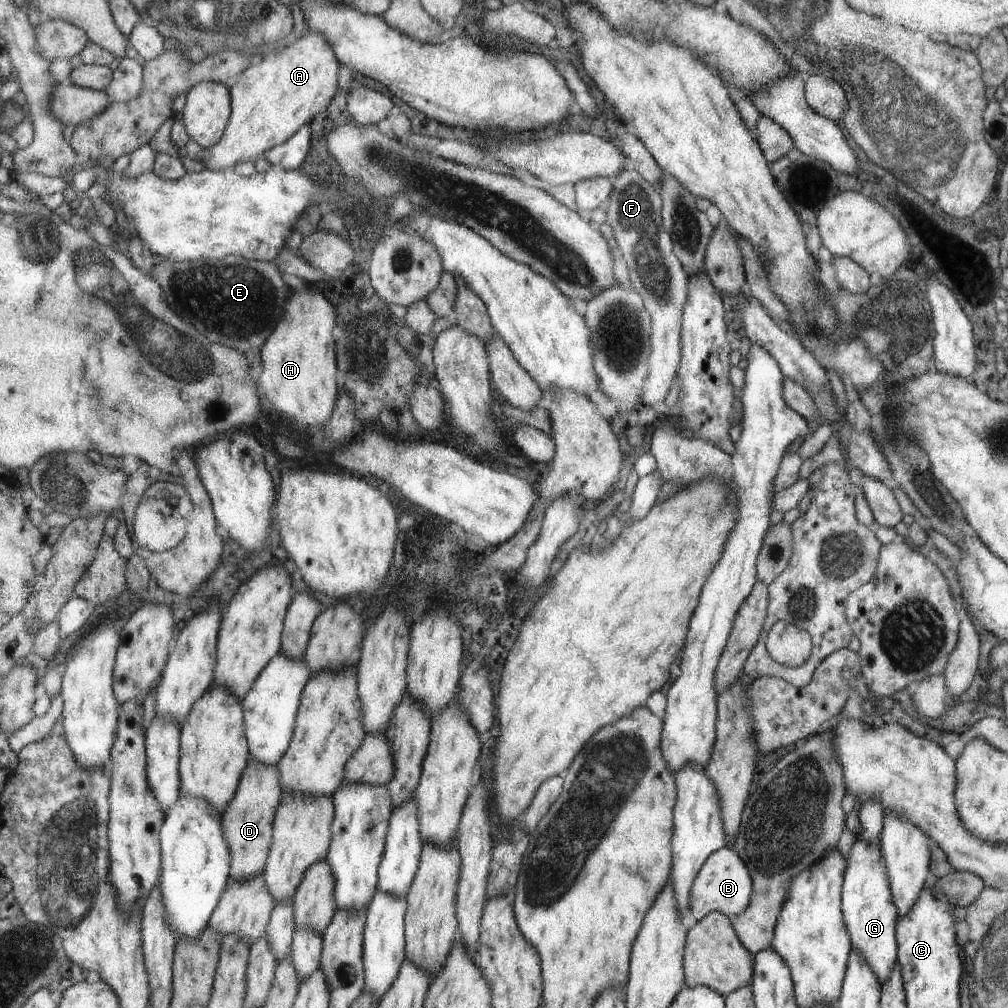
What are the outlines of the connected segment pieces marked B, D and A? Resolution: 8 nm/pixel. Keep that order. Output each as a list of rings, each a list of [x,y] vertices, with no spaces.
[[[729,846],[709,856],[690,888],[689,916],[696,922],[704,919],[710,912],[721,912],[730,918],[736,917],[749,908],[750,898],[753,896],[753,879],[749,875],[748,866]]]
[[[249,759],[248,767],[245,769],[242,780],[234,796],[233,804],[223,814],[223,828],[225,836],[233,853],[233,865],[231,878],[234,881],[246,881],[257,875],[262,875],[265,870],[269,849],[273,838],[273,824],[276,820],[278,808],[284,793],[281,790],[281,777],[278,772],[278,763],[274,766],[270,764],[258,764],[256,760]]]
[[[306,29],[305,35],[295,39],[288,46],[282,46],[274,53],[268,53],[264,59],[253,62],[245,72],[242,72],[231,86],[233,92],[233,116],[226,130],[224,139],[205,150],[202,163],[210,171],[228,171],[234,169],[240,162],[254,161],[256,156],[268,153],[271,149],[286,143],[306,124],[308,118],[320,114],[332,100],[336,92],[336,78],[338,78],[338,62],[333,50],[326,40],[319,34]]]

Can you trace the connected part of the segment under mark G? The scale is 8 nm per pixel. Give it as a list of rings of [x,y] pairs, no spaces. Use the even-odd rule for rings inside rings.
[[[856,835],[855,843],[849,851],[850,872],[846,875],[846,896],[842,896],[842,912],[846,912],[846,928],[850,928],[852,950],[858,950],[872,972],[878,976],[880,986],[888,982],[897,964],[897,910],[892,900],[886,864],[879,844],[870,844]]]

